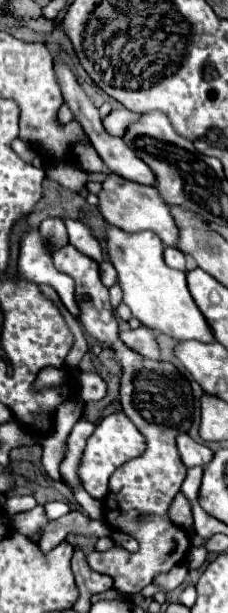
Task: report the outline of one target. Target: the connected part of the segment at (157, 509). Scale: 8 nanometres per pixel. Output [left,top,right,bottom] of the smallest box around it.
[89,355,193,595]

